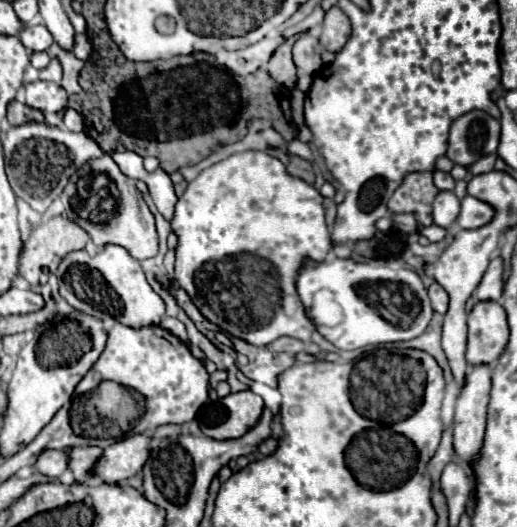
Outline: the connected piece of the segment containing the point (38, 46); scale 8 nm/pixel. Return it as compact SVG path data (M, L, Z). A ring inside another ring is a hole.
M37 24L37 26L25 26L21 32L19 32L19 38L23 42L23 46L27 50L47 50L51 44L53 44L53 36L51 32L43 26L43 24Z

